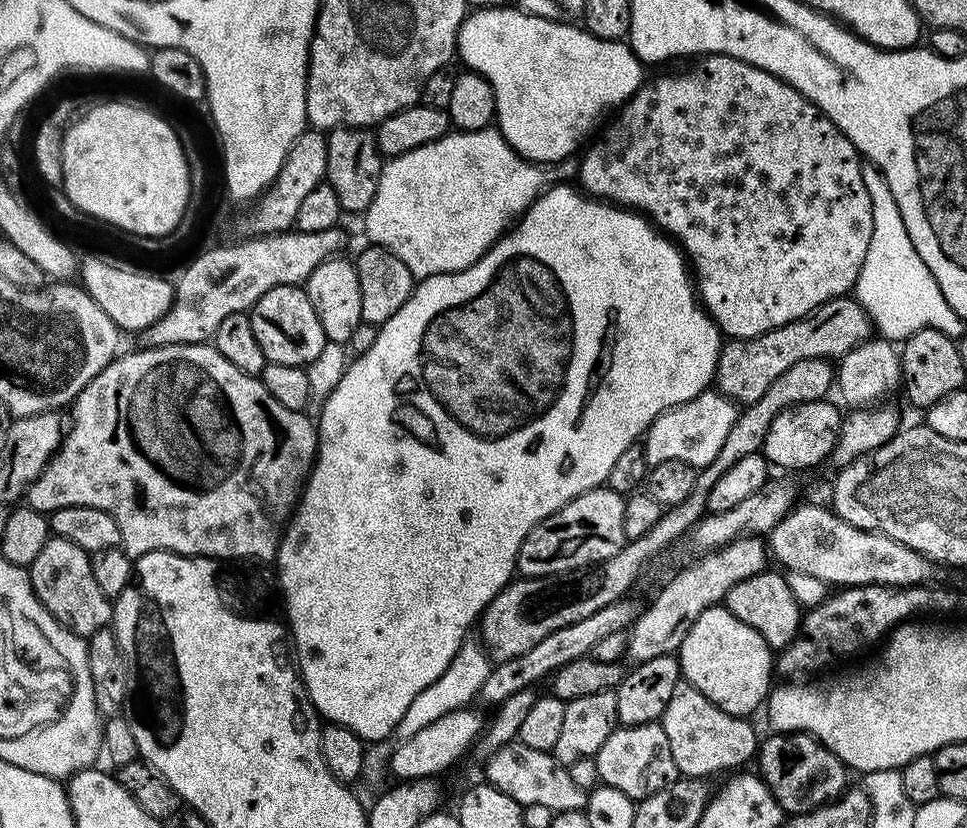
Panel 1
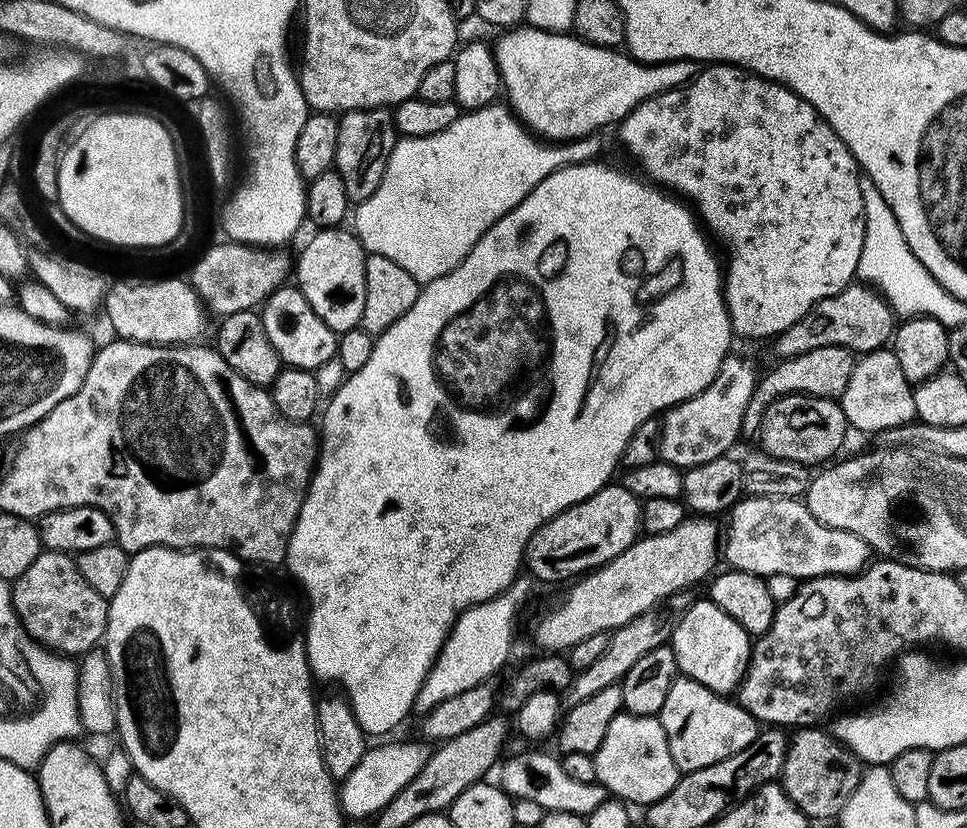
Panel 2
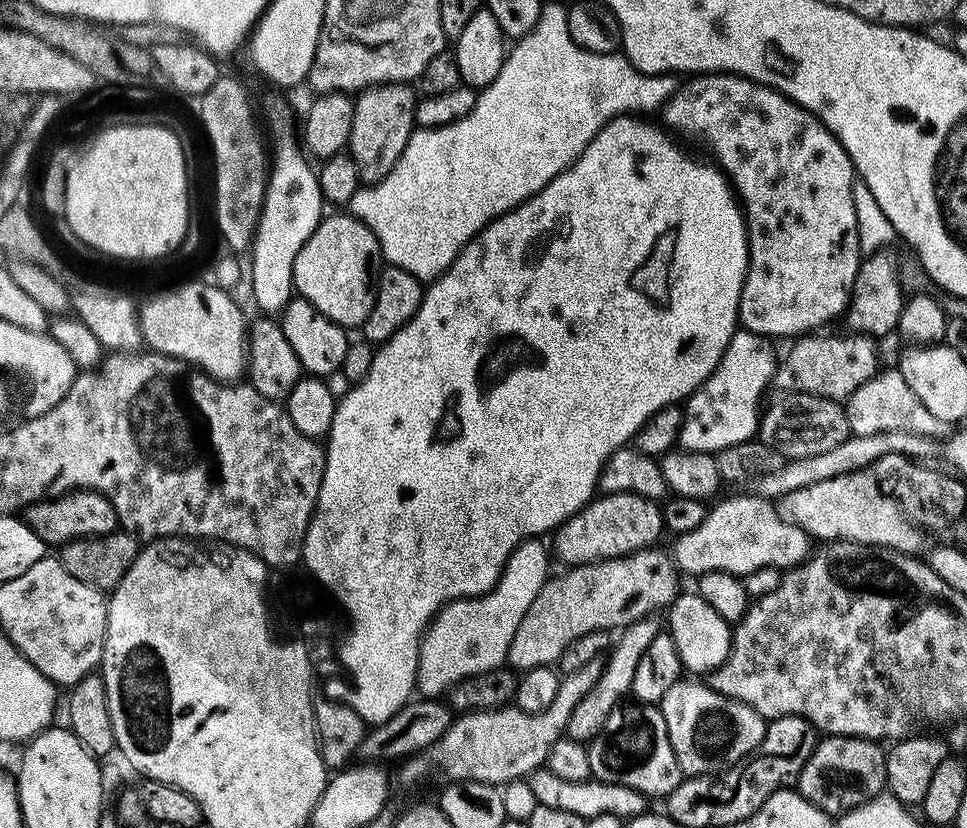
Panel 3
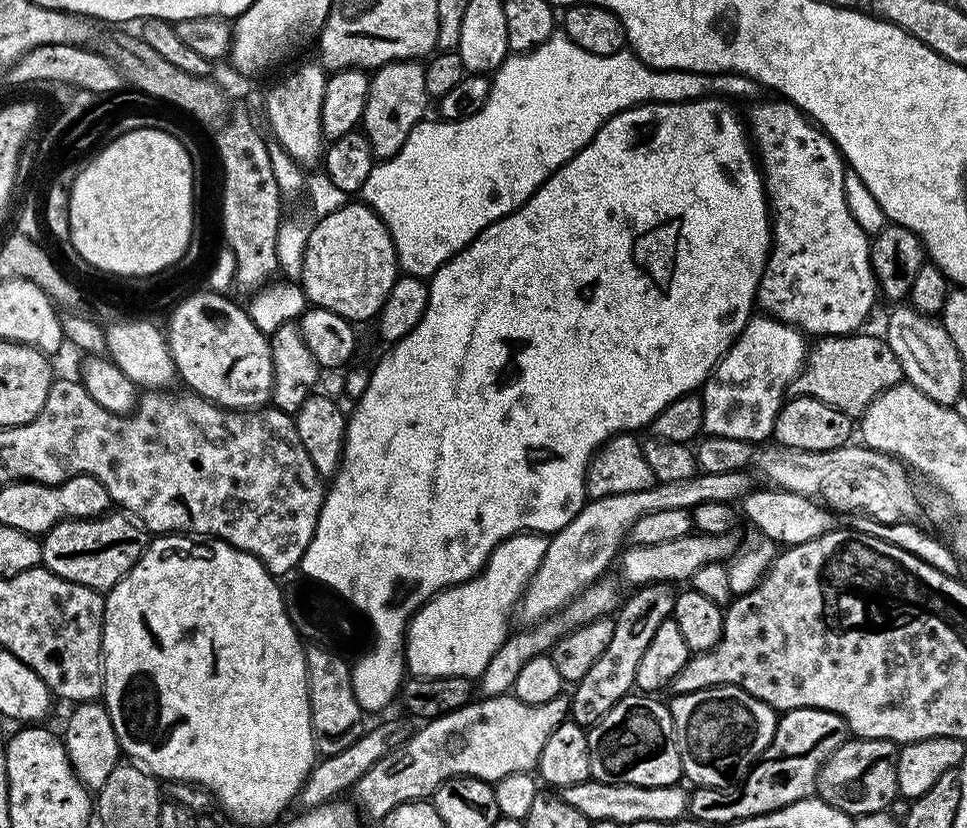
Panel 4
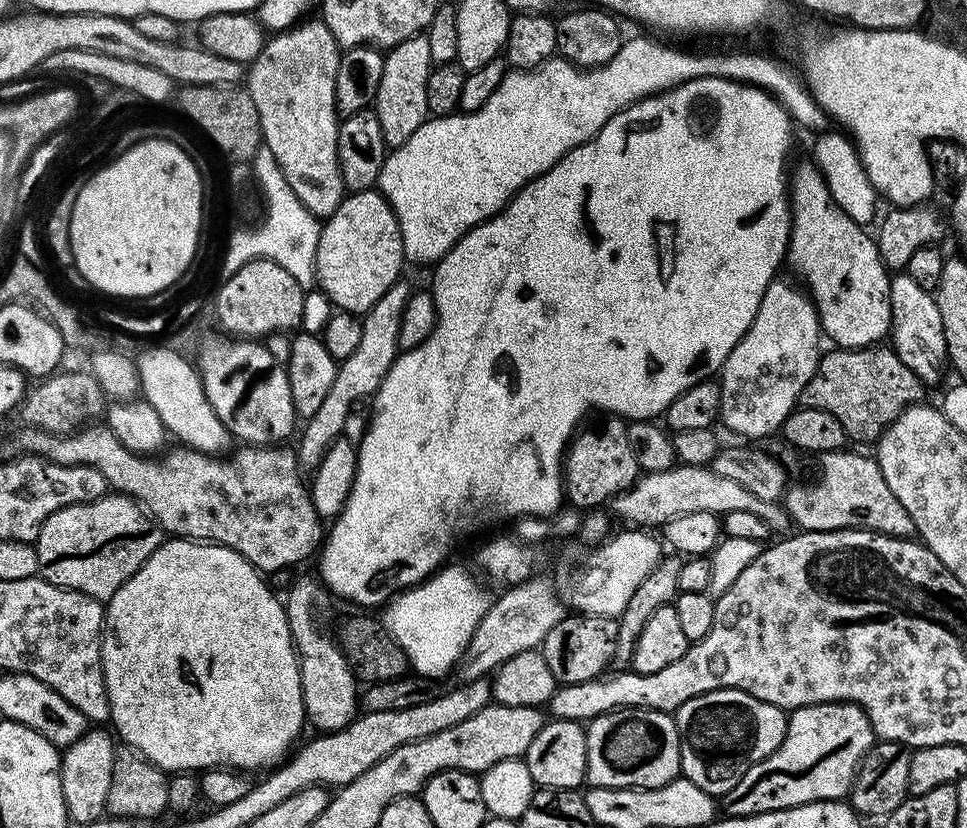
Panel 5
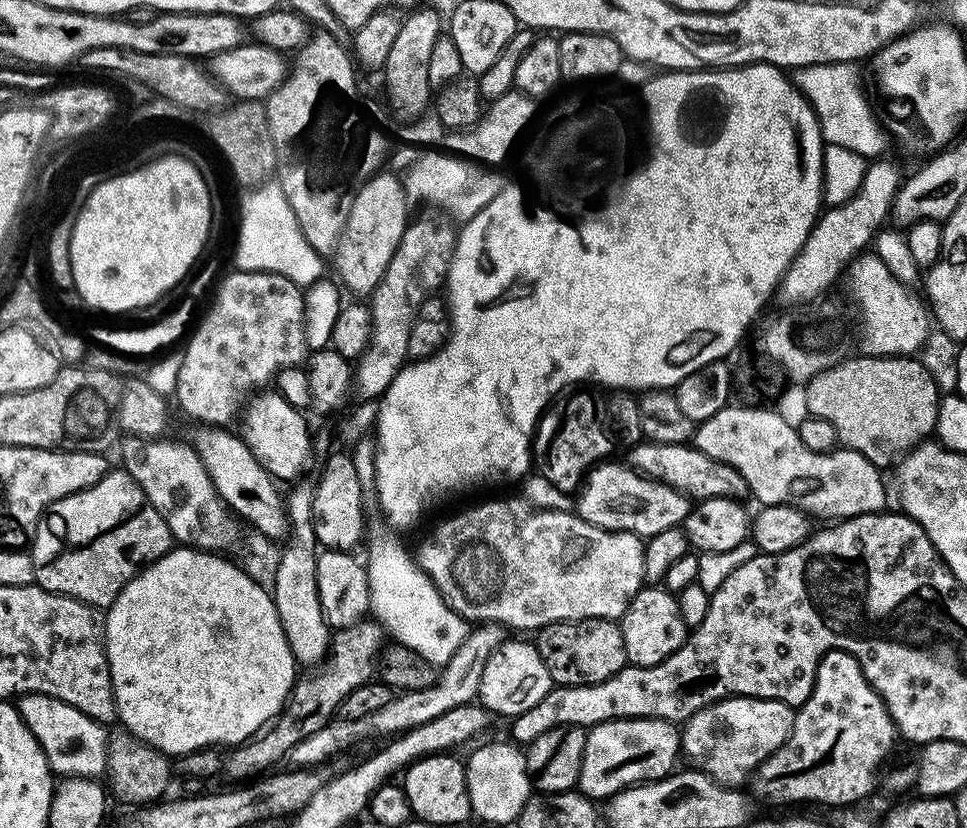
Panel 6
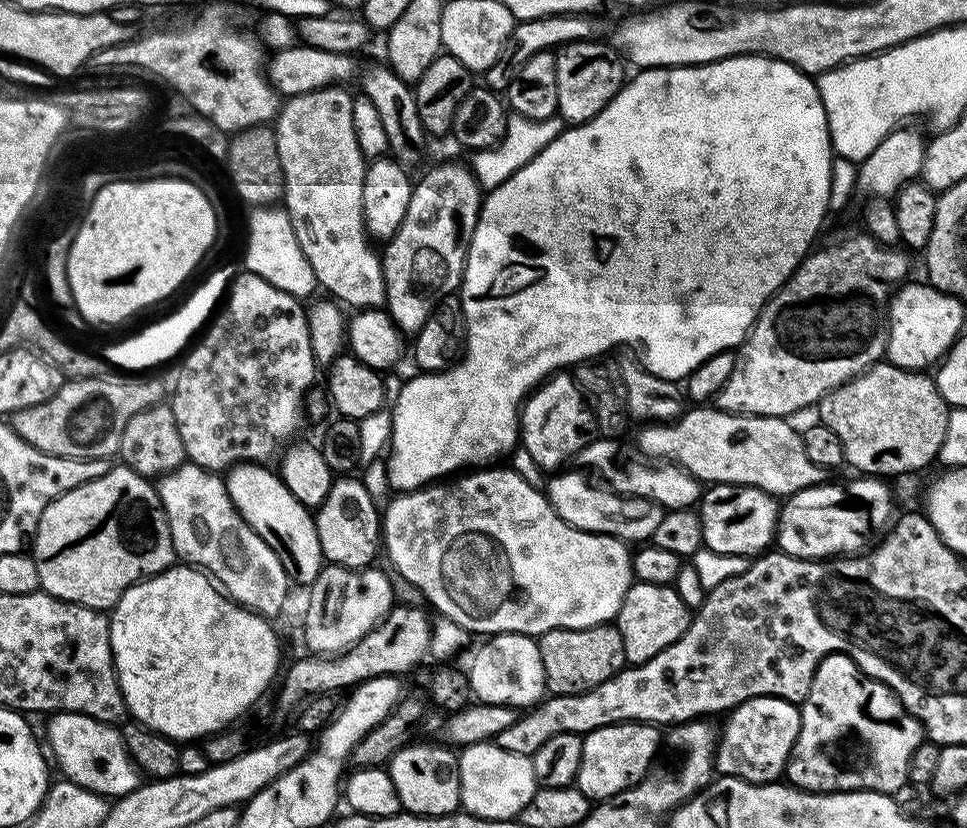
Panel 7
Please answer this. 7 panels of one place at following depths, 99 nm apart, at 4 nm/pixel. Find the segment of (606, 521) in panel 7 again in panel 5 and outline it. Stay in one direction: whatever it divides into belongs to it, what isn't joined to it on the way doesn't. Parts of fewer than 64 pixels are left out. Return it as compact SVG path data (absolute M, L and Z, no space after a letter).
M677 463L675 467L661 472L645 472L632 487L625 489L611 497L611 515L617 520L625 520L625 525L639 526L644 530L662 526L665 521L675 516L690 514L691 512L715 512L723 514L734 510L748 510L750 514L758 514L762 522L773 533L784 534L789 531L790 521L787 512L777 501L763 501L750 494L745 487L734 480L724 478L721 474L713 472L711 467L690 466Z

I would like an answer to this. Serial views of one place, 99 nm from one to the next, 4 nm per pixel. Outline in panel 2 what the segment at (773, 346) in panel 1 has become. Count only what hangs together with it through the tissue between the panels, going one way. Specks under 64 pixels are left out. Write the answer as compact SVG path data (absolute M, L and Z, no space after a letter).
M853 282L838 294L820 300L794 326L775 337L777 357L787 358L806 354L806 350L818 350L822 346L846 348L853 354L875 352L893 339L898 320L888 301L875 288L863 283Z

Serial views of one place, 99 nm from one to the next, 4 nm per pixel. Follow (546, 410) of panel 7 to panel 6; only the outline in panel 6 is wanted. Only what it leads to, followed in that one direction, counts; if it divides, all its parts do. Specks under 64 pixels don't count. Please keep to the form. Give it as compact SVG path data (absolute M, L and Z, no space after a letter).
M578 388L561 395L540 417L533 436L533 459L541 476L558 490L573 495L589 469L605 461L614 447L613 437L602 430L607 423L605 399L589 389Z

